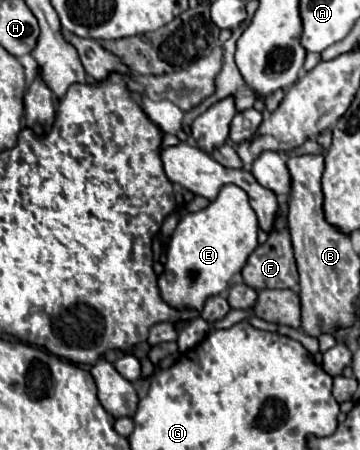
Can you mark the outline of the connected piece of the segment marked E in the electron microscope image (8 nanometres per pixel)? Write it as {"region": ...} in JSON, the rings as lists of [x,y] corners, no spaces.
{"region":[[[224,185],[206,209],[184,213],[178,221],[168,245],[164,273],[158,279],[164,301],[176,309],[192,307],[202,311],[208,297],[224,295],[228,291],[232,277],[242,271],[256,245],[258,219],[248,203],[248,195],[236,185]]]}

